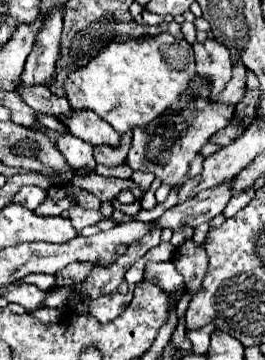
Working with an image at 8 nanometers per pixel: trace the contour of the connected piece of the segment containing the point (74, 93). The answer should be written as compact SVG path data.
M158 34L152 38L116 38L84 68L70 74L66 78L64 90L72 108L92 110L102 116L102 120L106 120L118 134L126 134L134 128L146 128L150 120L156 120L158 116L162 116L162 112L166 112L166 108L178 102L182 90L186 90L186 84L190 84L190 78L194 78L194 74L194 52L192 44L188 44L186 40L178 40L170 34Z

